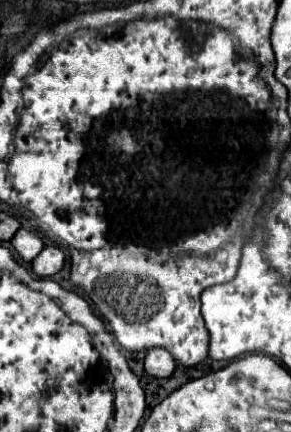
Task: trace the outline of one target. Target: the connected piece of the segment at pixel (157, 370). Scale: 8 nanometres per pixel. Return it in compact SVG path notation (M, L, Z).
M153 347L145 355L145 371L151 377L169 377L175 369L173 355L163 347Z

